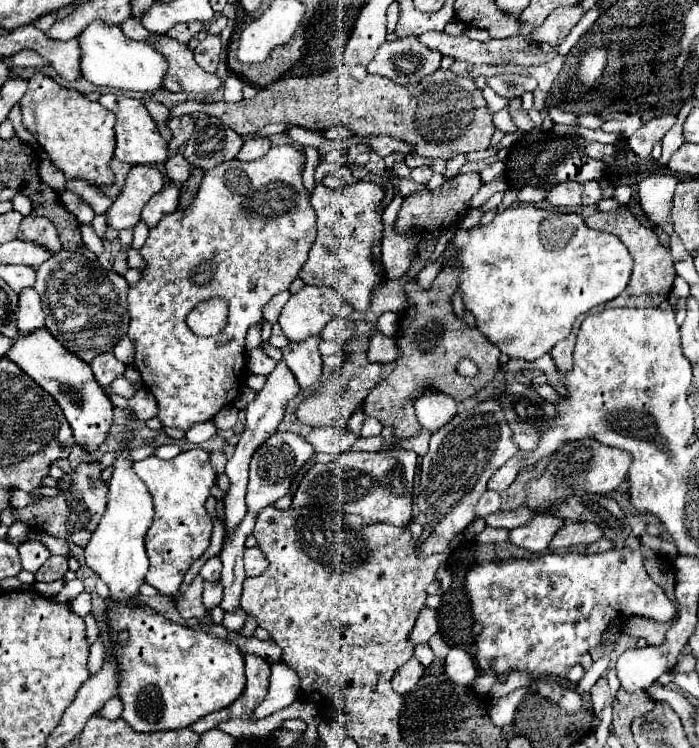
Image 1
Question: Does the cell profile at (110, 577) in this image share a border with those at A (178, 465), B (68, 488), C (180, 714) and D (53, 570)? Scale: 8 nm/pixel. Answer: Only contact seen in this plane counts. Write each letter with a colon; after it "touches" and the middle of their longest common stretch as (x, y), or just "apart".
A: touches (152, 516)
B: touches (101, 517)
C: touches (119, 603)
D: apart

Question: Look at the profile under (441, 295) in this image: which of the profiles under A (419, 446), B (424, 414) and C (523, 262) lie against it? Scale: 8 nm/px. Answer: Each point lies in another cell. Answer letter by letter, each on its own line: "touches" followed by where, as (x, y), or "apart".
A: touches (408, 437)
B: touches (445, 392)
C: touches (489, 339)

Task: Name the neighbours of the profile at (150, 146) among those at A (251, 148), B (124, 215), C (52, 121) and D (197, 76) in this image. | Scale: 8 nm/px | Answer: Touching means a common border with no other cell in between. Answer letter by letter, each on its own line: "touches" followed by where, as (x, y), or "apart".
A: apart
B: touches (143, 165)
C: touches (115, 125)
D: apart

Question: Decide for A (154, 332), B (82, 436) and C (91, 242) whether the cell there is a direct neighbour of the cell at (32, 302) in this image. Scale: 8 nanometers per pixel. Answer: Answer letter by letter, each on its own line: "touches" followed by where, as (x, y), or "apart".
A: apart
B: touches (31, 330)
C: apart

